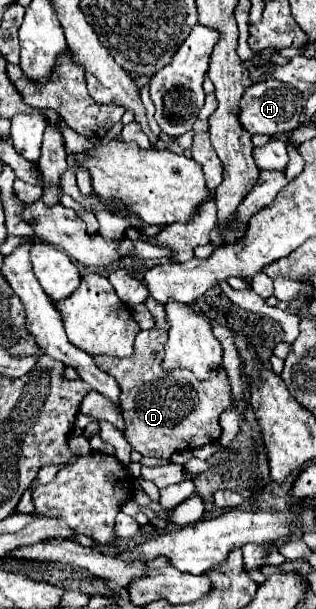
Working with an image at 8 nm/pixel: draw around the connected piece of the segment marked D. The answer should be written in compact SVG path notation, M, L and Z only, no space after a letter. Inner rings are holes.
M161 328L141 330L135 340L135 352L129 358L97 356L95 364L115 376L121 386L121 404L125 416L125 438L133 450L143 456L169 460L177 450L199 448L217 442L221 436L219 414L231 408L231 390L223 368L211 380L199 382L189 370L163 370L163 346L167 332Z

